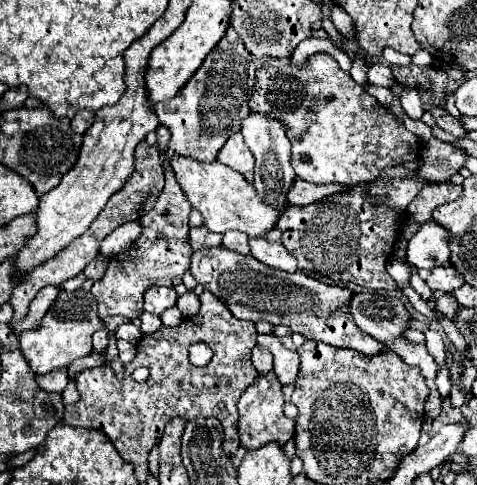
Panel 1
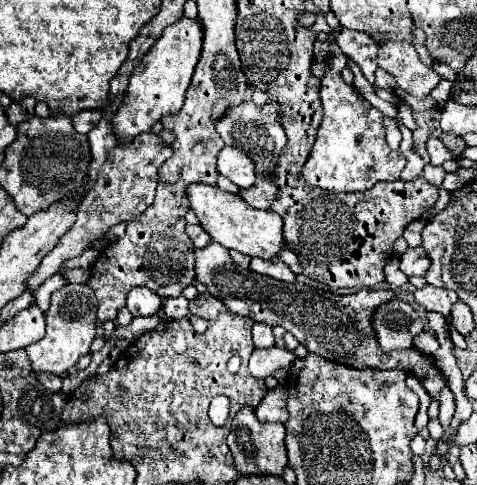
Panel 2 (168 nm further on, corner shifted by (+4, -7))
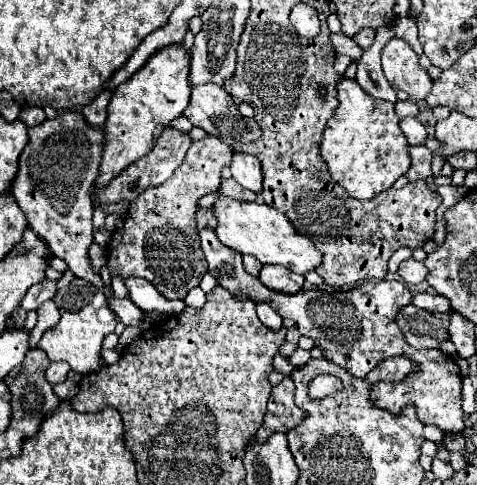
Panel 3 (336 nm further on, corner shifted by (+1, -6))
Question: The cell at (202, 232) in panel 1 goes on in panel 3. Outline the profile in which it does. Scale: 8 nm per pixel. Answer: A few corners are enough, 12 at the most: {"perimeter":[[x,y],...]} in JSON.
{"perimeter":[[199,209],[195,221],[197,231],[215,229],[211,209]]}

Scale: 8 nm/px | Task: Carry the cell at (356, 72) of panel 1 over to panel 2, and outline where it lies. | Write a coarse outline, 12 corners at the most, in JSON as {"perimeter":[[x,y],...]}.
{"perimeter":[[386,118],[386,142],[398,150],[402,140],[400,130]]}

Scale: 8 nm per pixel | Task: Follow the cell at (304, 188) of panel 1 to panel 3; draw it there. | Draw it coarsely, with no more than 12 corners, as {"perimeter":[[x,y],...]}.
{"perimeter":[[233,179],[221,183],[219,193],[239,201],[257,201],[257,193]]}

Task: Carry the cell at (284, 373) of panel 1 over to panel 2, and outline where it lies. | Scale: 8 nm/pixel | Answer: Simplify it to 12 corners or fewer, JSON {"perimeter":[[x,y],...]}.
{"perimeter":[[254,322],[256,348],[274,346],[272,326]]}

